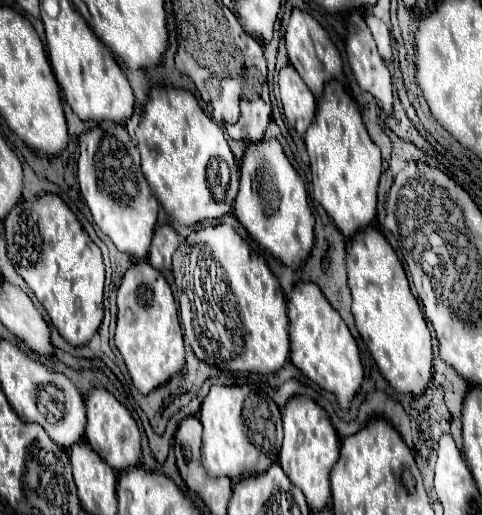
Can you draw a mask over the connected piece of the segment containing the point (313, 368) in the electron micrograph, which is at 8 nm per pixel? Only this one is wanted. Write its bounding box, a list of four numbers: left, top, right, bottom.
[287,281,363,411]

